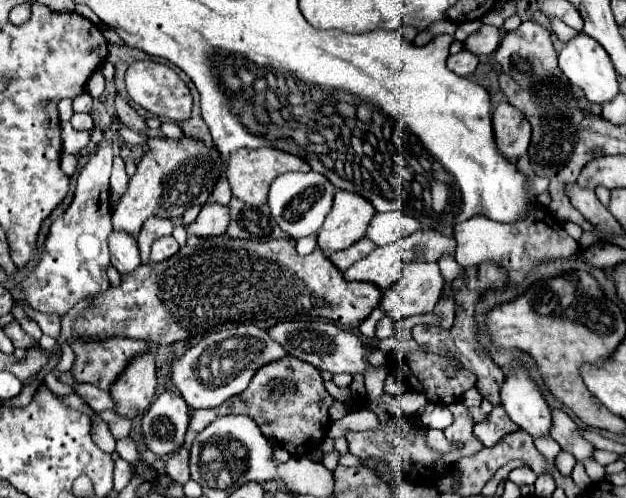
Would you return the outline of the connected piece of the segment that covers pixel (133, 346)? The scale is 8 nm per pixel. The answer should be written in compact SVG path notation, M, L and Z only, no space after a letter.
M116 336L104 340L76 338L74 342L70 342L70 346L76 352L76 362L72 368L76 380L96 384L104 390L110 390L132 356L148 348L144 340Z

